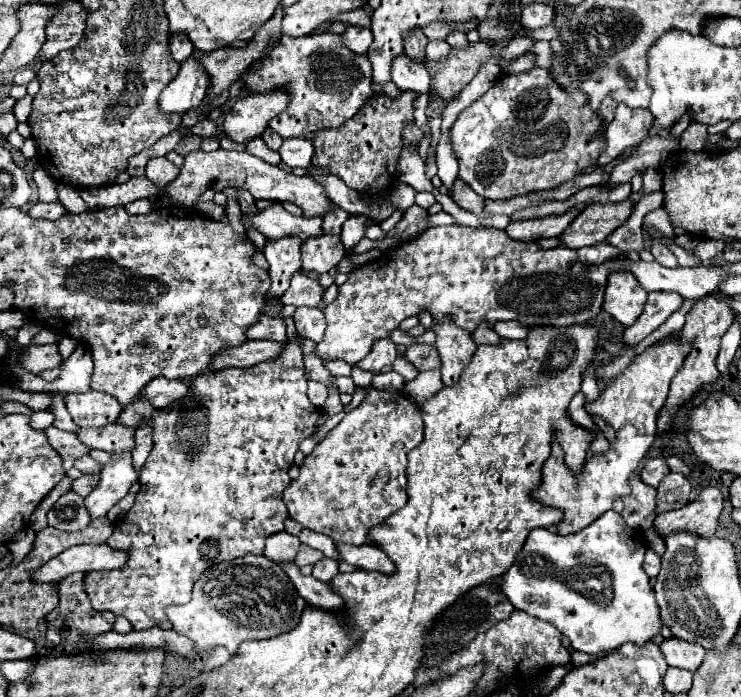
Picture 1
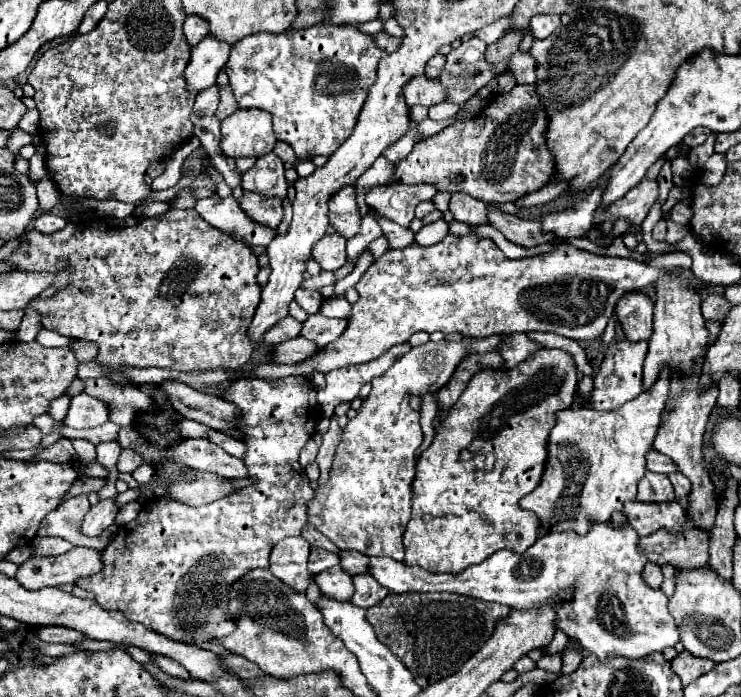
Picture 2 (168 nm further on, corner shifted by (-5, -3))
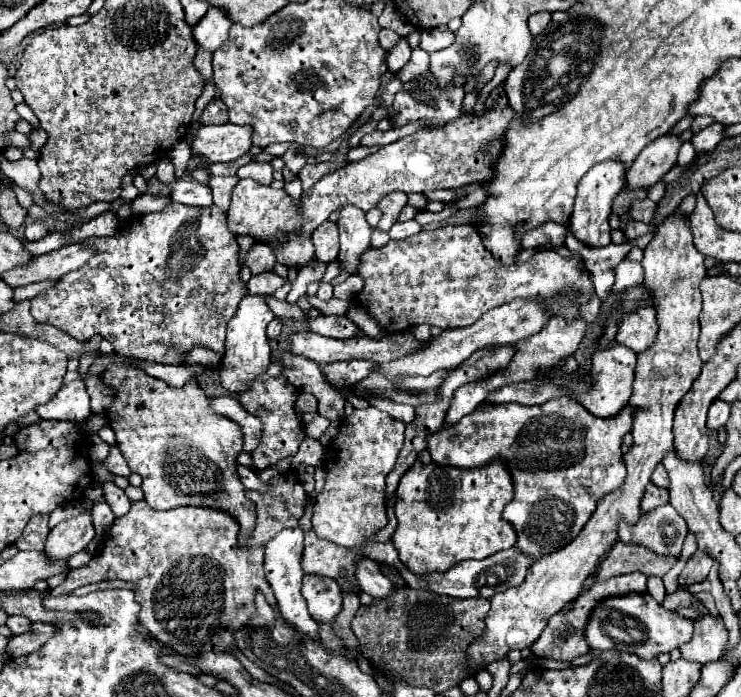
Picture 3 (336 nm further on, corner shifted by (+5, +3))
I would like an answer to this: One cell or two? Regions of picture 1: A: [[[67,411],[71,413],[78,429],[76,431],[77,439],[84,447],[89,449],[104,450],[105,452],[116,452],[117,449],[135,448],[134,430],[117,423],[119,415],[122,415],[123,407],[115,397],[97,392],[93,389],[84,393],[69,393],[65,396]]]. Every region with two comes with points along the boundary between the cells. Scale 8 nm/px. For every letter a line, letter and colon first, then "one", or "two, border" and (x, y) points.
A: two, border (116, 423), (97, 426), (78, 427)

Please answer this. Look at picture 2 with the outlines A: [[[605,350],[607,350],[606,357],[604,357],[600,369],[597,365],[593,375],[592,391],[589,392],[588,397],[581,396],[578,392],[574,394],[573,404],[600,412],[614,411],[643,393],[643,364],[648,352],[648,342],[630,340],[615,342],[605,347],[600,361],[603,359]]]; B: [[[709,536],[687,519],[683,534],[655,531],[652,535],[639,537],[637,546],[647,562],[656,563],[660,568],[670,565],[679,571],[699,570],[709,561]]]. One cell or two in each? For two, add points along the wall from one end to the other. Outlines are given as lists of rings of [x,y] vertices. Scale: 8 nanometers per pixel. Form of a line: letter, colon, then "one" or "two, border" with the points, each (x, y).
A: one
B: one

